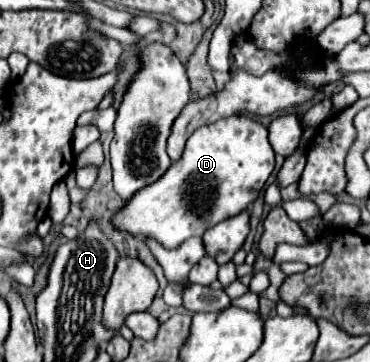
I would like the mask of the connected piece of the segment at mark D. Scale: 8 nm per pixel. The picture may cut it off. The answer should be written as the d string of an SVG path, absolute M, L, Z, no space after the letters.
M238 115L204 125L192 133L182 157L158 181L136 191L110 217L110 225L144 241L156 239L164 249L176 249L186 239L246 211L272 169L274 151L268 143L268 131L260 123Z

